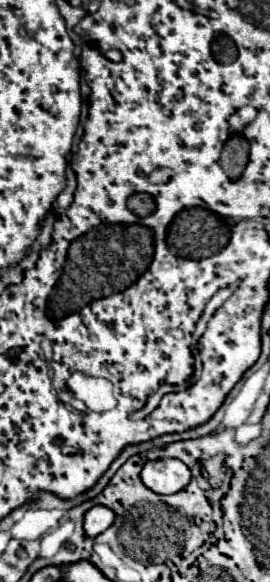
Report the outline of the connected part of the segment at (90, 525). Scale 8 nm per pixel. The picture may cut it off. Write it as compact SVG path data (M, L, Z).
M97 504L85 514L85 534L93 538L103 530L107 530L113 522L115 522L115 512L103 504Z

